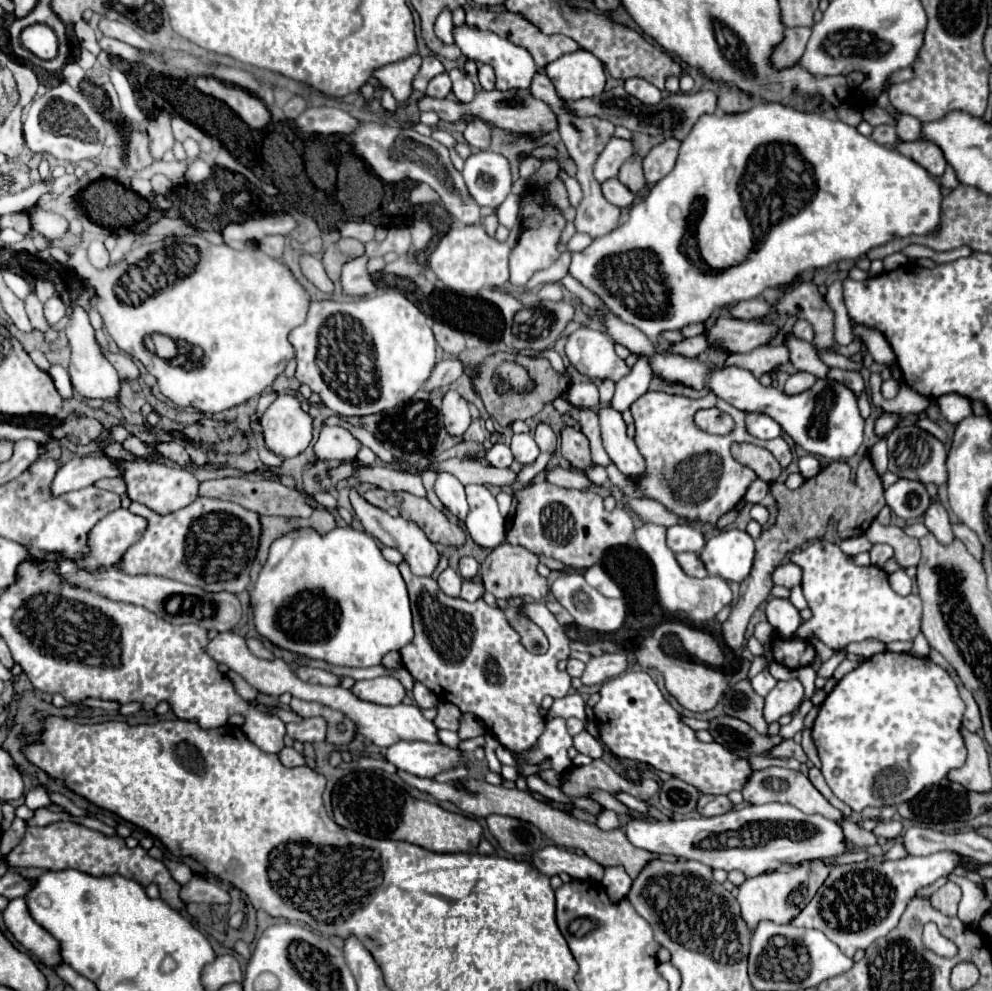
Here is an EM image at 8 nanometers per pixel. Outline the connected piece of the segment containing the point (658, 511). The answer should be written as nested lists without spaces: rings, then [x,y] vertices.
[[[626,497],[630,509],[642,517],[642,521],[646,523],[658,523],[658,525],[664,525],[664,527],[672,527],[672,525],[692,525],[688,523],[684,517],[676,515],[674,511],[670,511],[668,507],[664,507],[662,503],[658,501],[652,501],[652,499],[632,499],[632,497]]]

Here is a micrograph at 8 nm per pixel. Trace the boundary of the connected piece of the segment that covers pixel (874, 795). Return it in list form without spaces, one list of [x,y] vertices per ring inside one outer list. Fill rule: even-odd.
[[[878,653],[836,683],[814,721],[812,739],[822,761],[826,783],[854,811],[904,803],[966,761],[966,745],[960,733],[962,715],[964,703],[958,687],[942,667],[930,663],[928,657],[916,657],[912,653]],[[834,769],[840,769],[840,773],[834,775]]]

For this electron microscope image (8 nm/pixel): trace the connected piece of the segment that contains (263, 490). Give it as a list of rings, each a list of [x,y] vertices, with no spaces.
[[[222,477],[222,479],[212,479],[212,481],[204,481],[200,483],[200,495],[202,497],[214,497],[214,499],[224,499],[224,501],[232,501],[242,505],[248,511],[256,511],[260,515],[280,515],[280,517],[310,517],[310,513],[314,511],[304,495],[298,489],[286,487],[280,481],[272,481],[272,479],[258,479],[258,481],[250,481],[244,477]]]

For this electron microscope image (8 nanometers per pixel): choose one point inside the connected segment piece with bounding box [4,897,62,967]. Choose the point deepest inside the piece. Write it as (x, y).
(17, 917)

